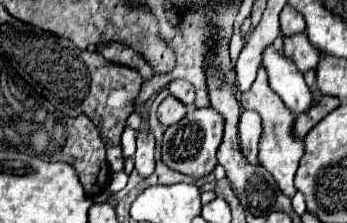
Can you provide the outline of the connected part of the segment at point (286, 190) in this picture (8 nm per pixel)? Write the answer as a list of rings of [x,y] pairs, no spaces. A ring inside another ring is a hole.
[[[260,69],[258,77],[254,81],[254,85],[240,95],[240,105],[244,109],[254,109],[260,113],[262,117],[262,139],[260,139],[260,149],[258,149],[258,163],[272,173],[272,177],[276,179],[280,191],[288,197],[292,197],[297,192],[294,187],[294,175],[298,169],[298,161],[304,155],[304,143],[300,139],[292,137],[292,123],[294,123],[294,115],[284,107],[284,103],[280,103],[280,97],[268,87],[268,79],[266,79],[266,71]]]

